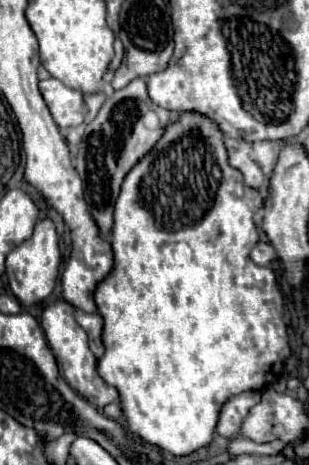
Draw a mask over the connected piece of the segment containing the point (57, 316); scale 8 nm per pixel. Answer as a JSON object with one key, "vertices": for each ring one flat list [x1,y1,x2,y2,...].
{"vertices":[[59,300,51,306,45,308,43,316,41,316,41,326,45,330,45,336,47,336,47,342,55,354,55,360,57,360,57,366,59,366,59,372,61,376,67,380,67,384,79,392,79,396,83,396,87,402,91,402,93,406,97,408,103,408,111,402,117,402,119,396,117,396,117,390,109,384,105,384,97,370,95,370,95,364,97,364,97,358,93,356,93,352,89,350,89,344,87,344,87,334,85,330,75,322,73,318,73,306,65,300]]}

